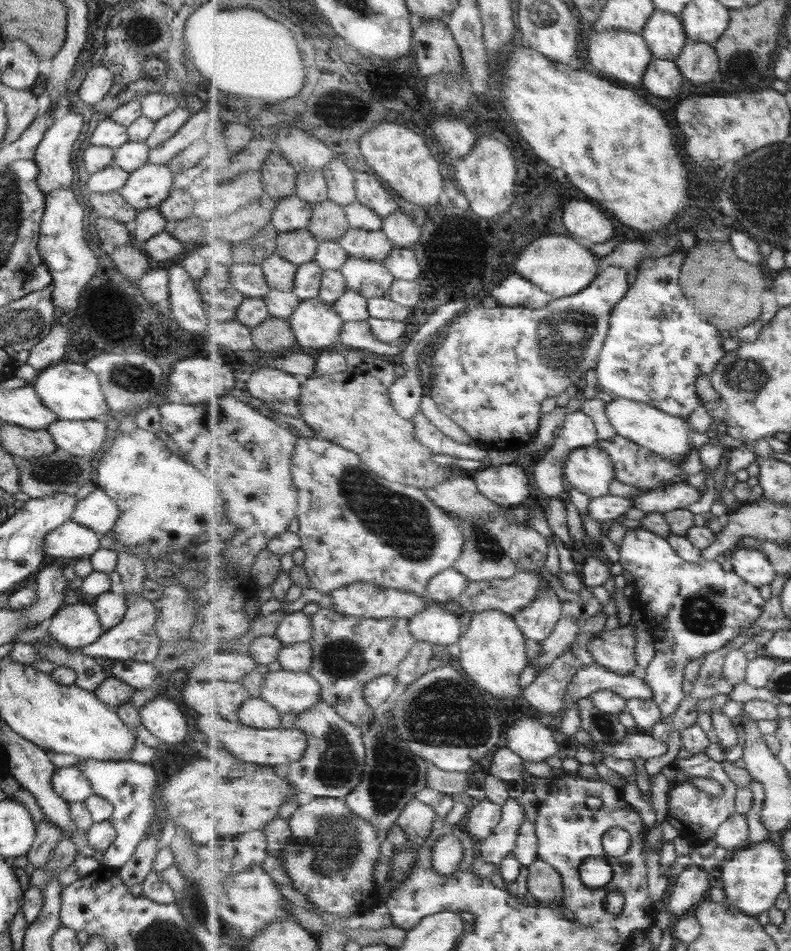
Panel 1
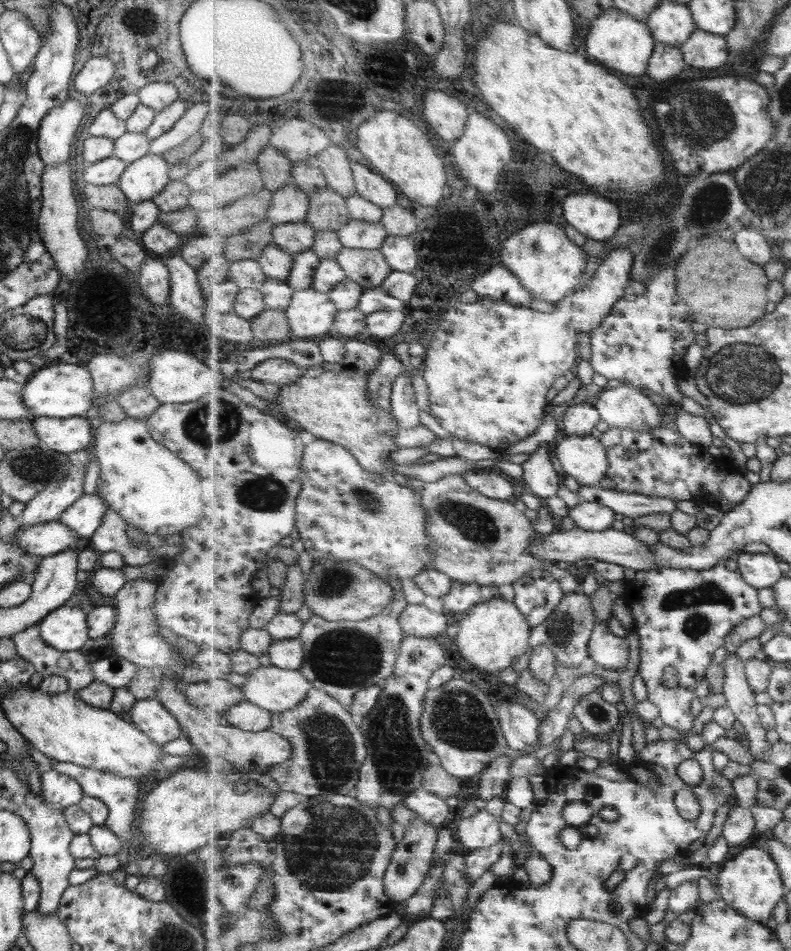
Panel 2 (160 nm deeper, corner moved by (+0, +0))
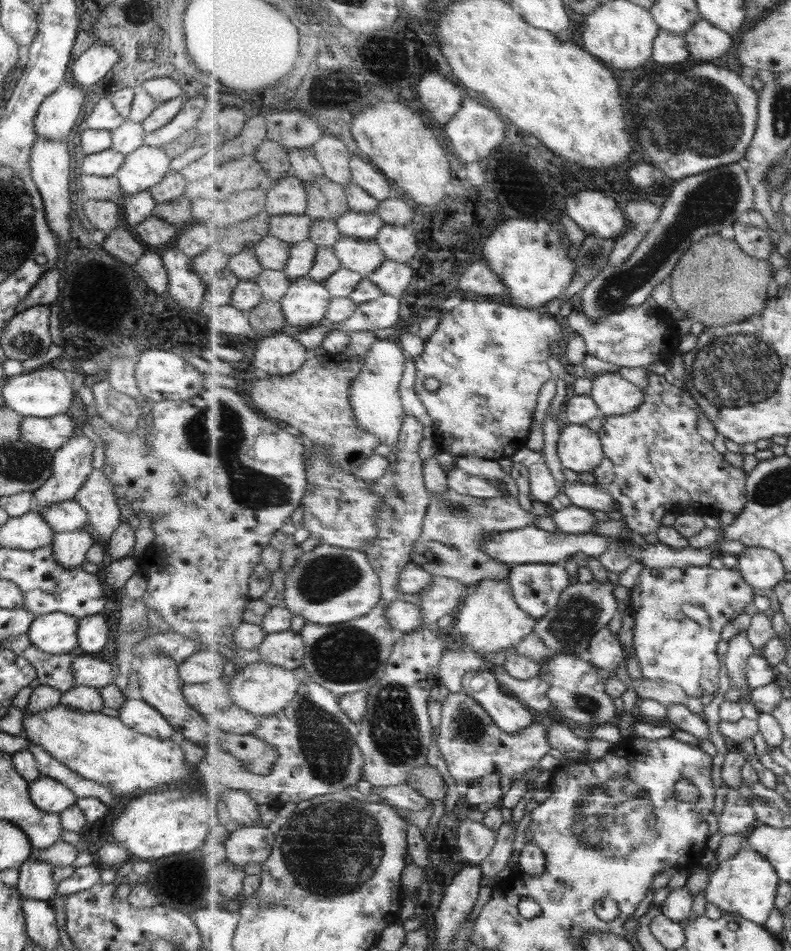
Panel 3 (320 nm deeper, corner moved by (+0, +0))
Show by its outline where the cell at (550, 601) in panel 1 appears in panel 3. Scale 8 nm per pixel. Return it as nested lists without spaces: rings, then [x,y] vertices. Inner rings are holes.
[[[523,563],[510,568],[508,581],[519,607],[533,619],[541,620],[559,604],[562,592],[570,585],[563,563]]]

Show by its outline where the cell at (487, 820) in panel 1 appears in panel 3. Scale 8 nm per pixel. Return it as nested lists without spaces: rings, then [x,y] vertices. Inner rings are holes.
[[[464,820],[458,832],[458,850],[466,864],[482,864],[497,842],[497,832],[482,822]]]

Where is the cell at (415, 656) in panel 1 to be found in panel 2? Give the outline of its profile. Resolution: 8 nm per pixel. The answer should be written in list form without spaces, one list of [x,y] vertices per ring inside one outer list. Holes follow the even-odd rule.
[[[406,635],[400,646],[394,675],[382,683],[375,708],[362,721],[368,756],[353,794],[377,812],[379,807],[391,811],[393,806],[403,804],[410,792],[423,787],[423,773],[432,762],[438,761],[423,738],[422,714],[426,710],[426,694],[430,692],[429,680],[433,672],[445,666],[447,657],[445,647],[436,638]]]

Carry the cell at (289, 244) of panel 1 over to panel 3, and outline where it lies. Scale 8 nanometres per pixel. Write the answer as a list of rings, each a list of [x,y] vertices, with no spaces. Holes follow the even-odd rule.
[[[307,214],[270,215],[269,219],[270,234],[291,245],[310,239],[312,218]]]

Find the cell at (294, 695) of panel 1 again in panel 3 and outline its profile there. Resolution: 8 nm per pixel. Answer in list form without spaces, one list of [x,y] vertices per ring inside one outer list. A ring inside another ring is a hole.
[[[259,660],[234,672],[234,679],[229,685],[235,705],[256,715],[273,715],[285,709],[294,700],[299,690],[300,679],[295,671]]]

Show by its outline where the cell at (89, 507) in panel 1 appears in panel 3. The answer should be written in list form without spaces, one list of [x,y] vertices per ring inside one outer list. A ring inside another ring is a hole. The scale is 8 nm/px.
[[[73,500],[45,506],[39,516],[54,534],[81,530],[87,524],[87,513]]]

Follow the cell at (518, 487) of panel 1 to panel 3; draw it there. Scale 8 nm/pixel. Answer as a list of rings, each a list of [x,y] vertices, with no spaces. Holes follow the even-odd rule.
[[[459,468],[450,470],[448,476],[448,486],[463,495],[475,496],[476,498],[497,498],[503,493],[497,490],[488,479],[483,479],[471,475]]]

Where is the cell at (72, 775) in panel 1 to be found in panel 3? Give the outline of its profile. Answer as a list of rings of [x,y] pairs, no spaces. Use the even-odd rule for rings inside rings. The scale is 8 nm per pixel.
[[[37,777],[27,785],[30,801],[47,814],[59,814],[75,802],[75,798],[60,782],[49,777]]]

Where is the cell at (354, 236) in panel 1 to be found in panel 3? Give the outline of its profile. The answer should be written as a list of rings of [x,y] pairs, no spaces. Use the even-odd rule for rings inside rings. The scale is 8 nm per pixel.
[[[349,210],[343,216],[340,216],[336,223],[345,236],[371,240],[376,238],[385,222],[376,212]]]

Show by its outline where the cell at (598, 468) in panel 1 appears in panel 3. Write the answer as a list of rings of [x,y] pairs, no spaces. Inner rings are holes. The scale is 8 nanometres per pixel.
[[[577,423],[564,424],[558,442],[558,456],[565,469],[594,473],[601,466],[604,454],[598,431]]]

